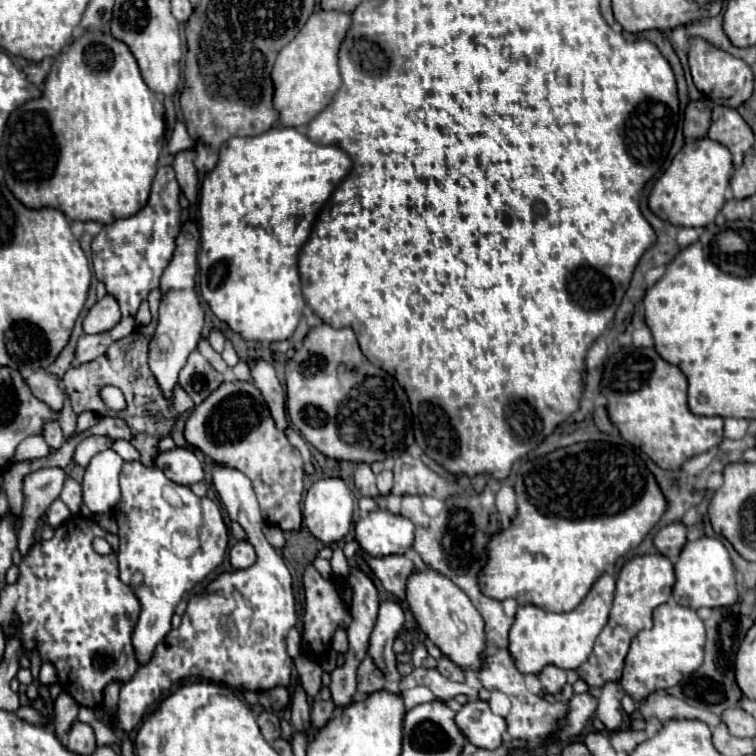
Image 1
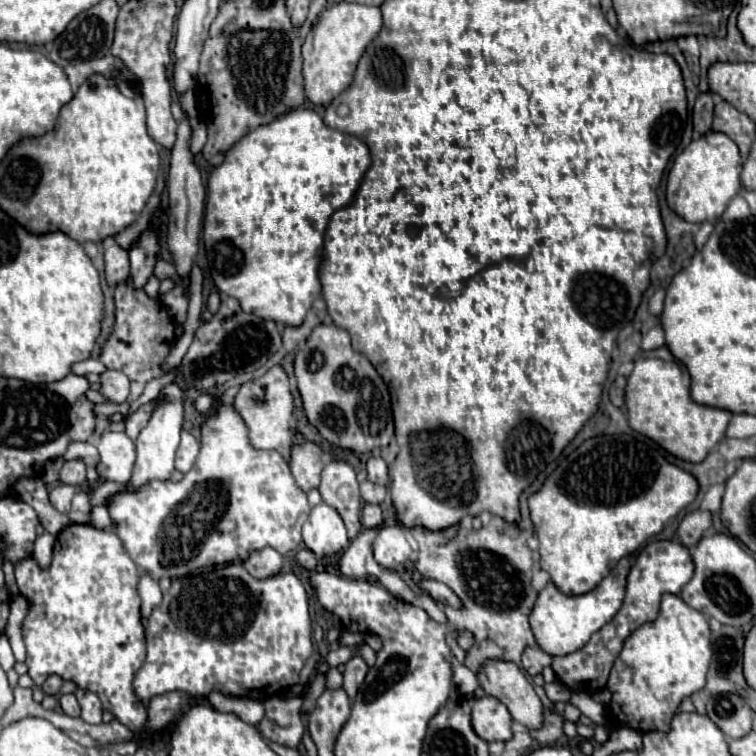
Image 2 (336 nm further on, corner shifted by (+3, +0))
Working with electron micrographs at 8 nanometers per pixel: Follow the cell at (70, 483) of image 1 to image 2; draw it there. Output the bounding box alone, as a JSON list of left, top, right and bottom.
[50,485,76,513]

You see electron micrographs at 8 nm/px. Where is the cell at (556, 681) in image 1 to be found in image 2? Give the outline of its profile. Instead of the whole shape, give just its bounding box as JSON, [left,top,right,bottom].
[522,647,552,677]

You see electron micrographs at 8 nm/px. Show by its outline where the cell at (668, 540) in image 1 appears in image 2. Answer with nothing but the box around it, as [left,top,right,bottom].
[676,509,712,549]

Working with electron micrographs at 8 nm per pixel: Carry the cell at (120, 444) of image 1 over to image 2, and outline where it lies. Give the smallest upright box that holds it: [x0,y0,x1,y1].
[176,431,200,473]

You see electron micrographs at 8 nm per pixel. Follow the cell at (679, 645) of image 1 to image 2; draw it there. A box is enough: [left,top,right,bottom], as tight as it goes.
[608,595,710,733]

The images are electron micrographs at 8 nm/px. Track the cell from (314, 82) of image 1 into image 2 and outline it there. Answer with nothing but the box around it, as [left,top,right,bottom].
[302,1,382,105]

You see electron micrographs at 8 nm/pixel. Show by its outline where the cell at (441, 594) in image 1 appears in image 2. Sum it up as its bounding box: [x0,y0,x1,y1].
[476,659,542,729]

